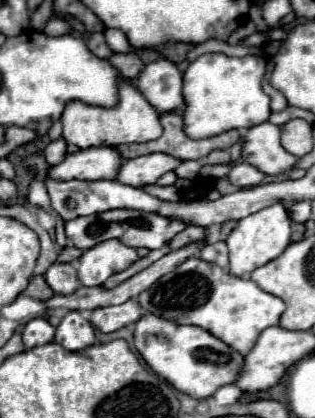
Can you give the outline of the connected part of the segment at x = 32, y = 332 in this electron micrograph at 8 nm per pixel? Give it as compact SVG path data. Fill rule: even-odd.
M44 318L30 320L22 330L22 340L24 340L26 350L48 344L48 342L52 342L52 338L54 338L54 326L50 326L48 320L44 320Z

